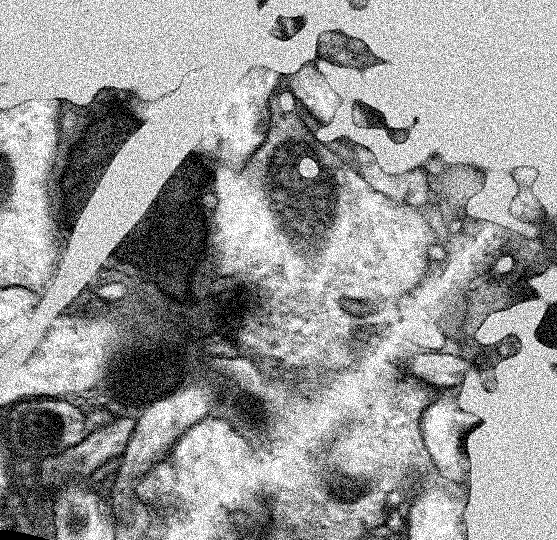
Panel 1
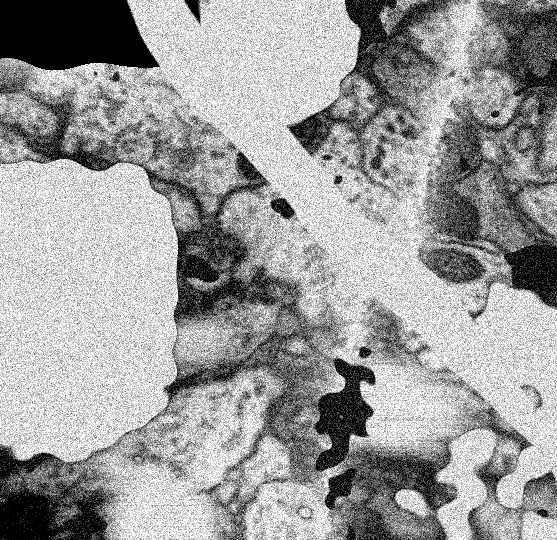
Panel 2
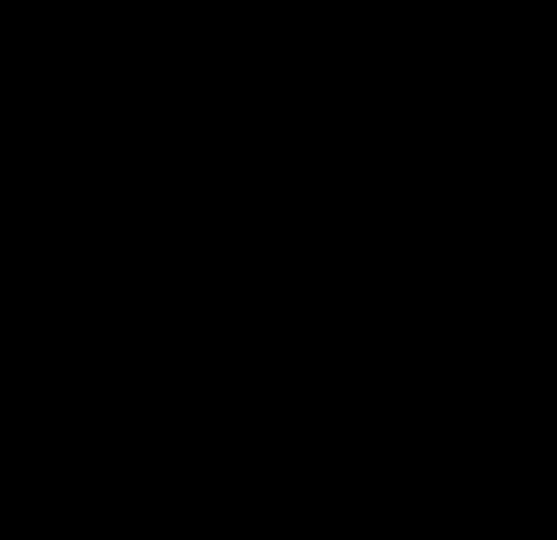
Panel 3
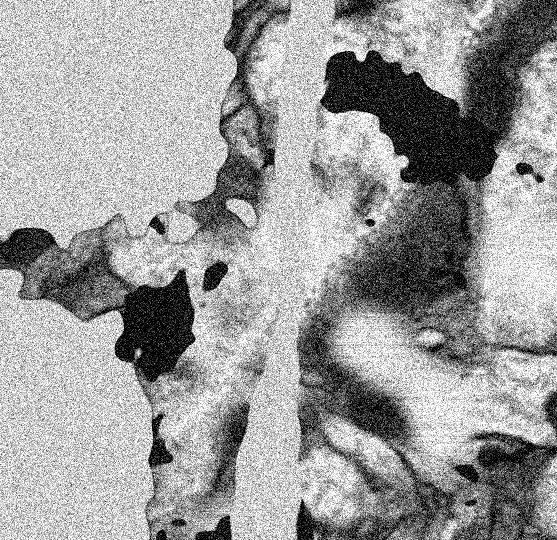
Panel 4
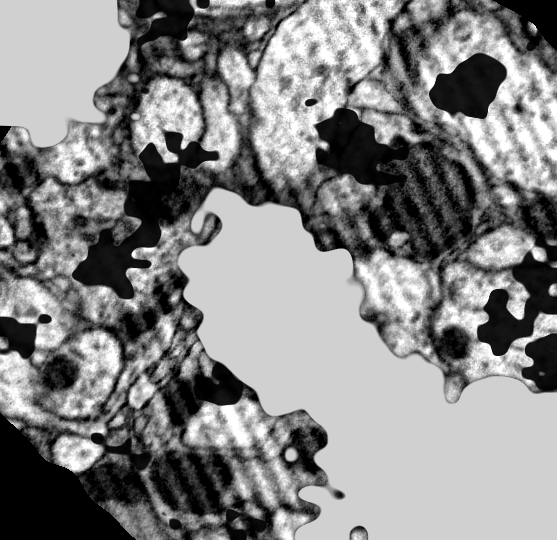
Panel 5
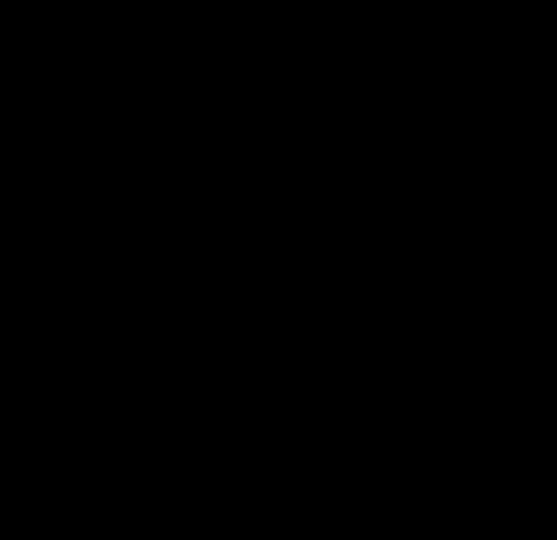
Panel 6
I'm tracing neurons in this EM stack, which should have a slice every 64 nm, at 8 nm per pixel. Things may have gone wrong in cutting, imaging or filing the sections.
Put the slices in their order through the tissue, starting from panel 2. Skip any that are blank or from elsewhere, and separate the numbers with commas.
2, 5, 4, 1

